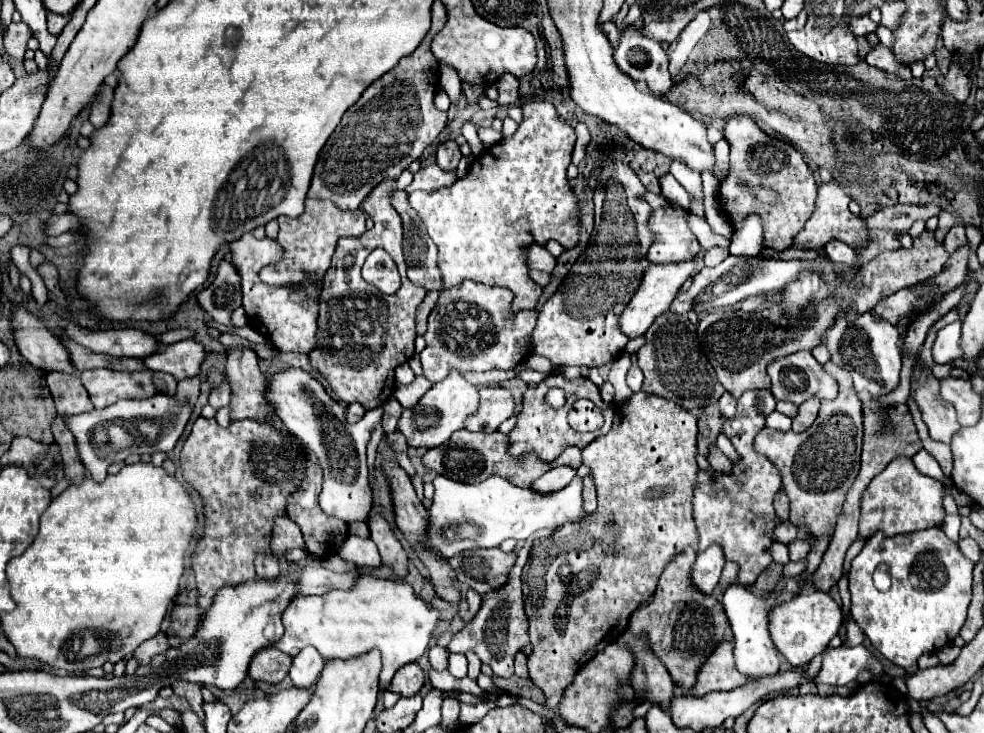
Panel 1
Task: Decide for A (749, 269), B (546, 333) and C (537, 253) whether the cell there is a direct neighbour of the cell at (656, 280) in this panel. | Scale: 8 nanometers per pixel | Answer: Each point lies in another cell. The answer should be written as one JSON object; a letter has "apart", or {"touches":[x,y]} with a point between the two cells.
{"A":{"touches":[672,301]},"B":{"touches":[619,326]},"C":"apart"}

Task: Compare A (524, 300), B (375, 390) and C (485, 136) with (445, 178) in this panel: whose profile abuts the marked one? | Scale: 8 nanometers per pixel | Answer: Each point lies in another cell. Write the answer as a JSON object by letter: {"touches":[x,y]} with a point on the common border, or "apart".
{"A":{"touches":[433,190]},"B":{"touches":[409,182]},"C":"apart"}

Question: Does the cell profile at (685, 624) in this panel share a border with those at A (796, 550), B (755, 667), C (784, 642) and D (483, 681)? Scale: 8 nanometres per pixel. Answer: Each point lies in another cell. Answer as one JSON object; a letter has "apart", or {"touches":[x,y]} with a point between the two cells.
{"A":"apart","B":{"touches":[726,618]},"C":"apart","D":"apart"}

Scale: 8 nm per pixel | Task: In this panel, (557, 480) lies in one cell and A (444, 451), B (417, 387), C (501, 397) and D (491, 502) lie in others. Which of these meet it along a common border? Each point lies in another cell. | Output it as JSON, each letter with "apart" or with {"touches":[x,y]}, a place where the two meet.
{"A":{"touches":[550,469]},"B":"apart","C":"apart","D":{"touches":[552,491]}}

